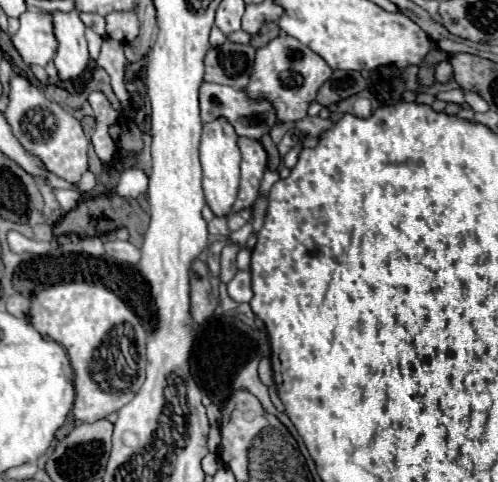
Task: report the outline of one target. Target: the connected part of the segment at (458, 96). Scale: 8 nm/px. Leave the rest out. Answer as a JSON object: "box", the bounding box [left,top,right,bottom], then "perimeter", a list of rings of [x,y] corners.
{"box":[436,89,470,109],"perimeter":[[[454,89],[451,91],[439,92],[436,95],[436,99],[444,101],[444,102],[450,102],[450,103],[457,104],[464,109],[470,108],[467,102],[465,102],[464,92],[462,89],[456,89],[456,90]]]}

